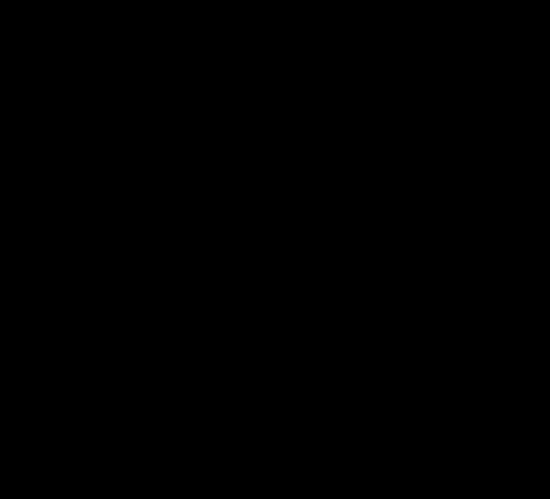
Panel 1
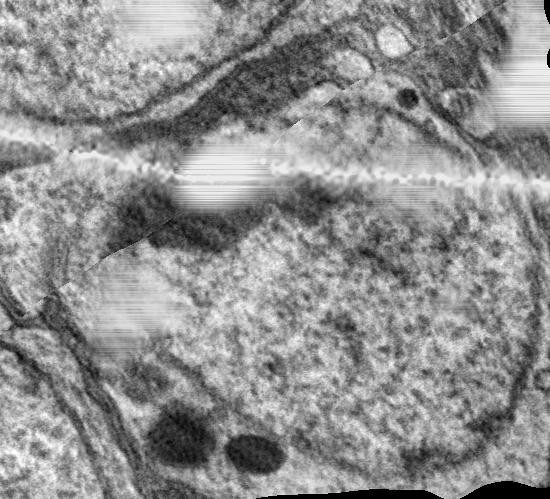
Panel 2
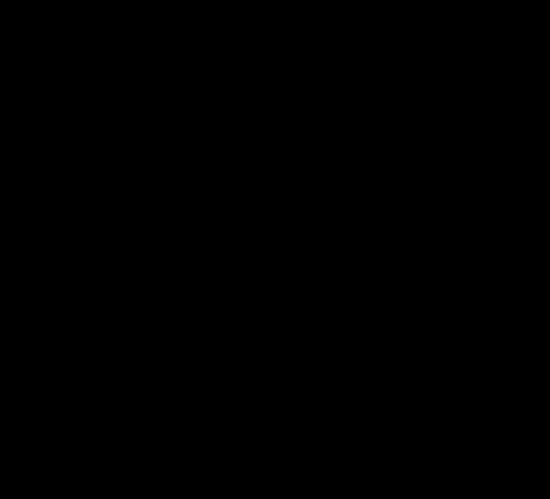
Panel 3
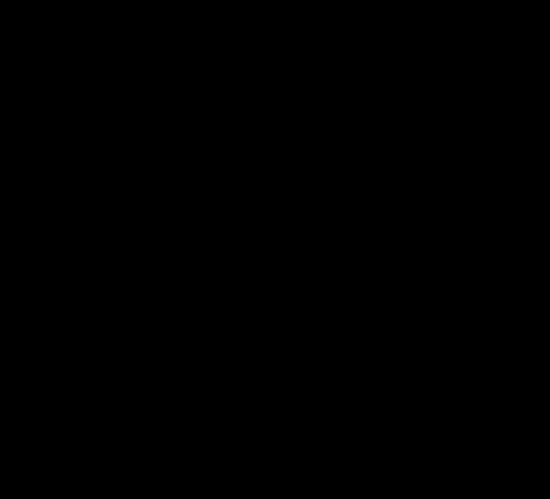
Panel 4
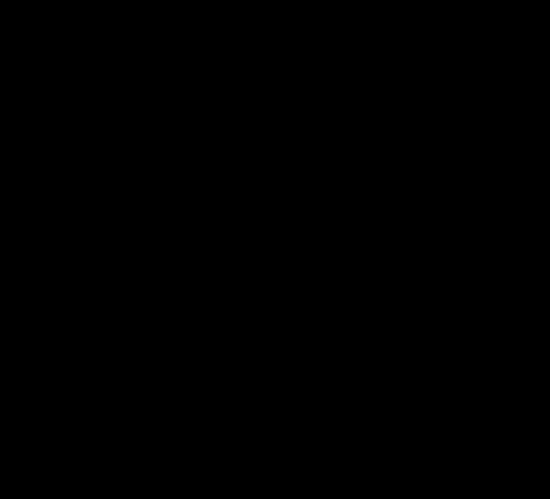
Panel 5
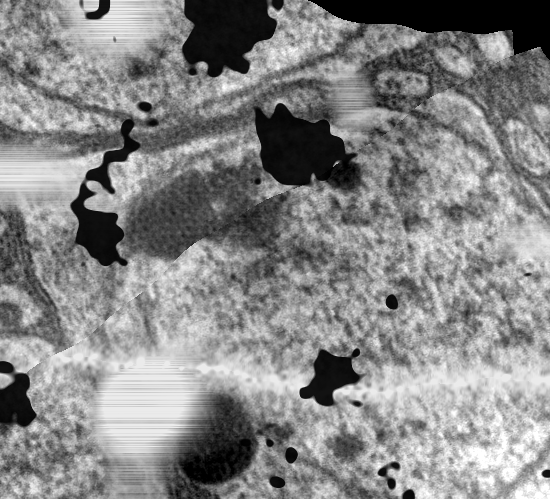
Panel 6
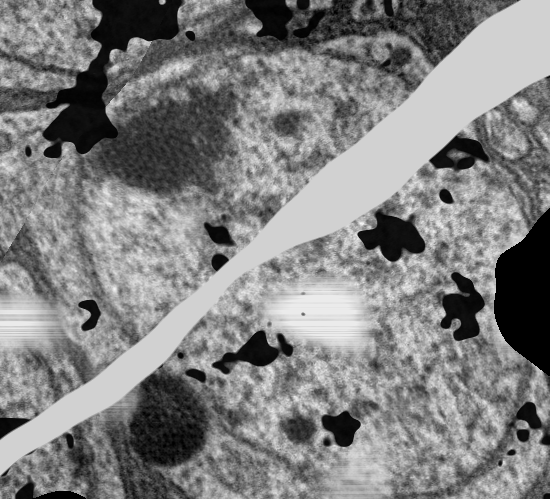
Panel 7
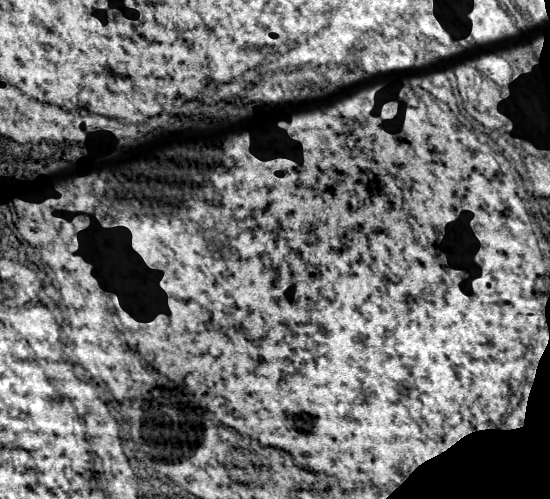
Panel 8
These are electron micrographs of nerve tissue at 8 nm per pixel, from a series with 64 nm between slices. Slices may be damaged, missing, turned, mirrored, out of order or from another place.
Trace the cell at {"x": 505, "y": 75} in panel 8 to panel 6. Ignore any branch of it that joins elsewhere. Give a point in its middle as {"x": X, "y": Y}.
{"x": 541, "y": 112}

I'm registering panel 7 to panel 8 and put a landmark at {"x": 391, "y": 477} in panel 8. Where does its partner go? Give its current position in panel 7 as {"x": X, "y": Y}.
{"x": 384, "y": 493}

